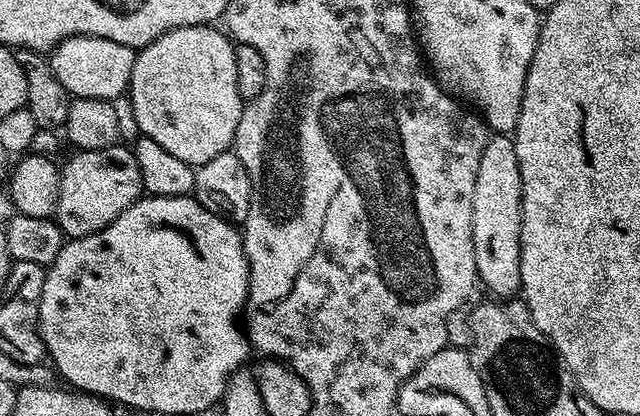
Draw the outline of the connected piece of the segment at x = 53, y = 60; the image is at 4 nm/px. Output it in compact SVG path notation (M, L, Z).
M69 36L52 49L48 61L53 67L55 78L63 82L70 97L113 101L117 96L126 95L131 70L137 61L137 52L119 42L111 42L107 38Z

